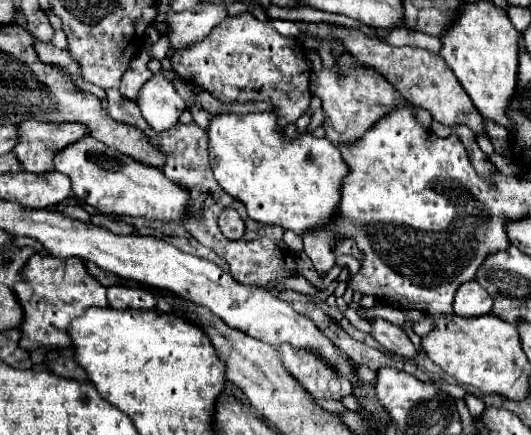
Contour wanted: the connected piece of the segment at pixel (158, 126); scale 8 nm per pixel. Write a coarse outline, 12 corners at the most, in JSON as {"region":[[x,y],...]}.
{"region":[[158,74],[142,86],[136,104],[156,132],[178,124],[186,108]]}

